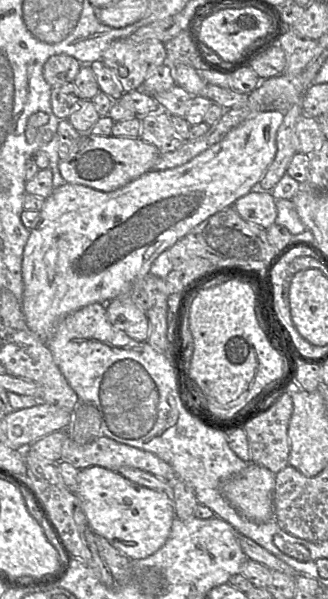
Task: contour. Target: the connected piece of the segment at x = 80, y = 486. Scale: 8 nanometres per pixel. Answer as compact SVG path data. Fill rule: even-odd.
M90 466L79 472L76 496L91 529L131 560L152 555L169 536L174 507L162 491L135 484L115 471Z

